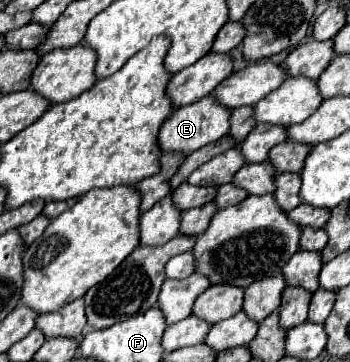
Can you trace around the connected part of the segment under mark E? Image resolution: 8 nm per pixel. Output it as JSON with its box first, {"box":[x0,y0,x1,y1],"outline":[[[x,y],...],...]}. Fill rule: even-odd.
{"box":[158,96,230,156],"outline":[[[206,96],[194,104],[188,104],[188,106],[176,108],[160,126],[158,146],[162,152],[180,152],[180,154],[188,156],[190,152],[222,138],[228,132],[228,116],[230,116],[230,110],[216,104],[212,96]]]}

